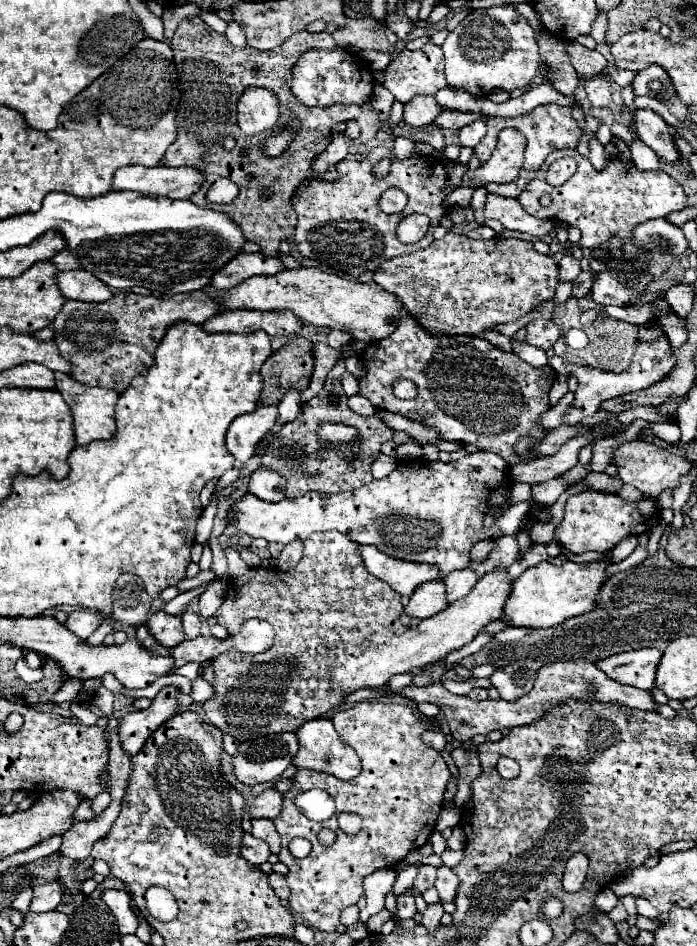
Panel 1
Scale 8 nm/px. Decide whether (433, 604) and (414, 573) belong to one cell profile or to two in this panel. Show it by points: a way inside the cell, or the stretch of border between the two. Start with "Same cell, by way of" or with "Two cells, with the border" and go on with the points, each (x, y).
Two cells, with the border (410, 597), (413, 595), (413, 592), (419, 586), (421, 586), (421, 584), (432, 582), (435, 580), (440, 580), (443, 578)

